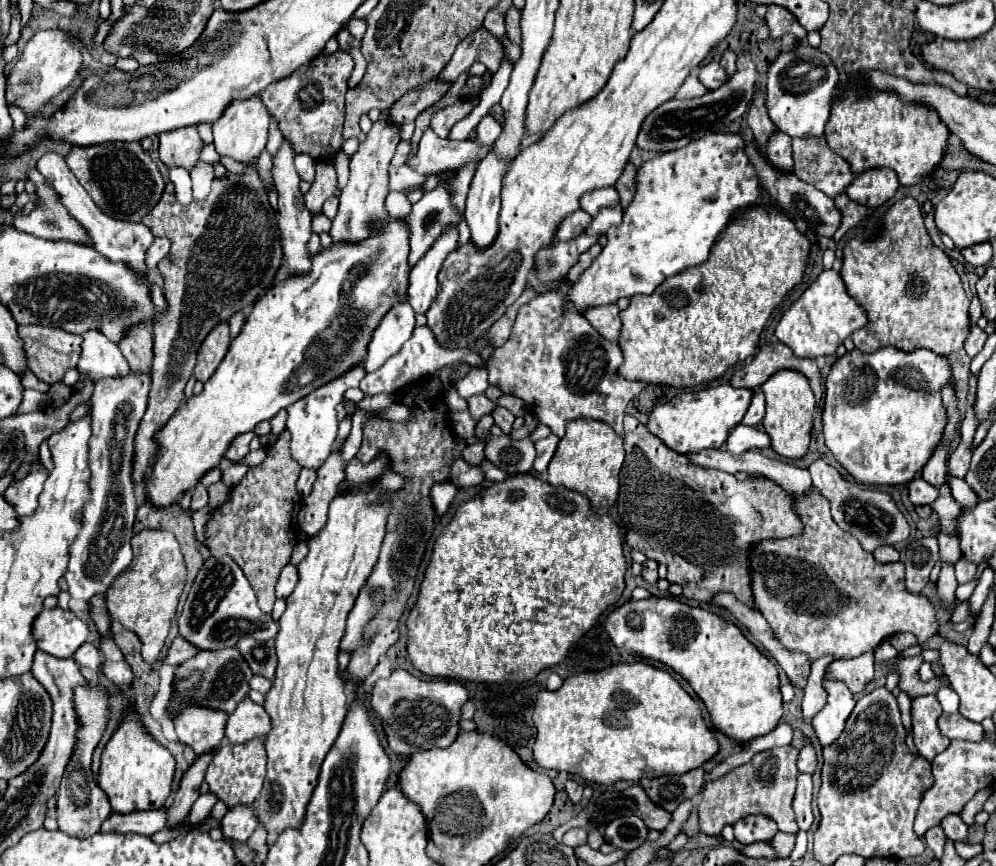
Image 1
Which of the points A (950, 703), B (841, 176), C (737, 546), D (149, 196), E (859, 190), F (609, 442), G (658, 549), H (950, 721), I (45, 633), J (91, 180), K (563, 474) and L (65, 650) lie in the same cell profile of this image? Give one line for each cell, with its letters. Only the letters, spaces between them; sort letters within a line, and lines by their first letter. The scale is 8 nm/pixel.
A
B
C G
D J
E
F K
H
I L

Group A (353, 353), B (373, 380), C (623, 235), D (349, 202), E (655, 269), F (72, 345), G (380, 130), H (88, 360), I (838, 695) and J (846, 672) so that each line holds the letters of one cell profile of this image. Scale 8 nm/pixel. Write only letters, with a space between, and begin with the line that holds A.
A
B
C E
D G
F
H
I
J

